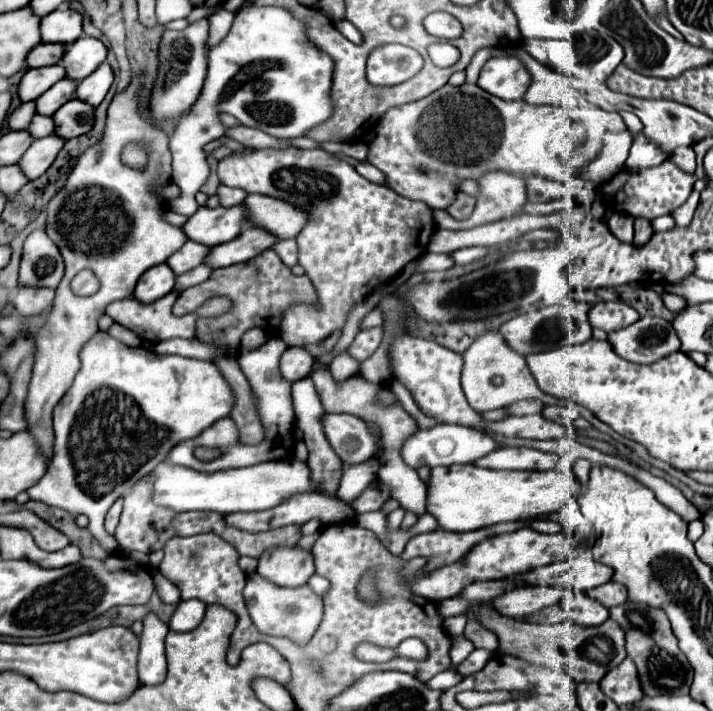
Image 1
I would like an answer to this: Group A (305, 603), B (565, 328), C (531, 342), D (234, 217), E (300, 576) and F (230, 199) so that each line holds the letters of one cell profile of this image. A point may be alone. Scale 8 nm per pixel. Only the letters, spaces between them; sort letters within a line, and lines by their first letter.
A
B C
D
E
F

